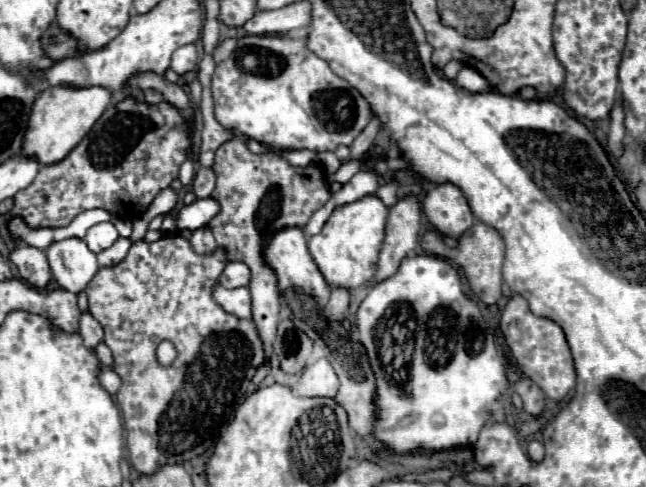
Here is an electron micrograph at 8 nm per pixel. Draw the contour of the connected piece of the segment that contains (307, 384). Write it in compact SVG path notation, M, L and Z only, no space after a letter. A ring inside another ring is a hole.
M319 359L309 365L297 383L297 395L301 397L335 397L339 379L327 359Z

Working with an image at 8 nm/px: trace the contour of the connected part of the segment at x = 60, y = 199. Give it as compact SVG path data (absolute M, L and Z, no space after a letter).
M131 97L111 105L93 125L93 131L61 161L55 165L41 167L33 183L15 195L15 205L11 209L13 217L23 219L29 227L65 227L81 211L87 209L107 209L113 215L125 215L129 207L129 221L139 219L151 201L171 185L179 175L181 163L187 159L185 151L189 147L189 135L185 133L183 119L179 111L161 101L157 105L147 105L145 101L135 101Z

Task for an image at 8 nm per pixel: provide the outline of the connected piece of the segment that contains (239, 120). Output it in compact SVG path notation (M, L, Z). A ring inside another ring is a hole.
M247 35L239 39L239 45L253 45L249 53L257 53L263 57L265 63L259 65L259 71L245 71L239 63L239 57L231 55L229 59L221 61L213 73L213 101L215 101L215 119L223 127L231 127L237 133L245 133L251 139L257 139L265 145L275 149L309 149L313 153L335 151L339 145L351 145L353 139L365 129L373 111L369 109L367 101L341 77L337 77L329 65L311 53L303 39L289 39L289 37L257 37ZM269 61L281 61L279 73L269 67Z

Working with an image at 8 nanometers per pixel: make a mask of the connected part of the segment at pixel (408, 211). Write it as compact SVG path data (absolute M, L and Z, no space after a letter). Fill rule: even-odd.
M401 199L395 203L389 211L387 227L385 227L385 241L379 251L377 271L371 285L381 283L397 273L397 267L401 265L401 259L405 259L419 243L419 227L421 227L421 211L417 199Z

